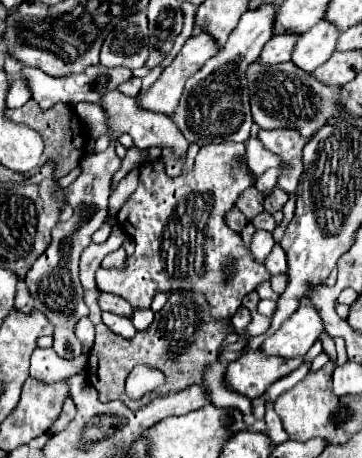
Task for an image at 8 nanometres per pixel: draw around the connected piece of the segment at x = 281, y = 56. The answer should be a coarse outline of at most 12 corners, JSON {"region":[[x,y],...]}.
{"region":[[278,34],[266,42],[260,60],[270,66],[288,62],[294,34]]}

